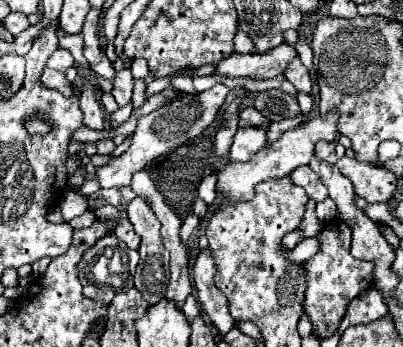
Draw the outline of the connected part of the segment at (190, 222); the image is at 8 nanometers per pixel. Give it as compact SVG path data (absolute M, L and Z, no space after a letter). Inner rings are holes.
M190 214L183 222L181 229L180 229L180 237L183 242L183 244L186 247L187 255L190 258L190 249L187 247L187 242L189 240L189 237L192 233L195 232L196 227L199 225L199 217L195 214Z

